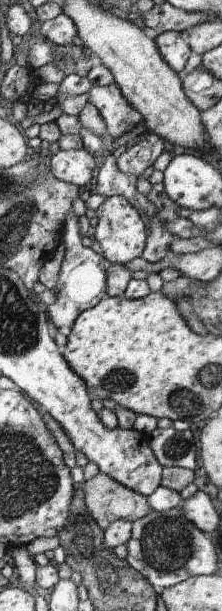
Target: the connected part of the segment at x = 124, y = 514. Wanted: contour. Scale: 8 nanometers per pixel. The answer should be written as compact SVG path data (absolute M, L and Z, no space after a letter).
M98 473L81 486L84 505L102 531L116 521L126 520L132 524L152 512L146 496L131 491L104 473Z

